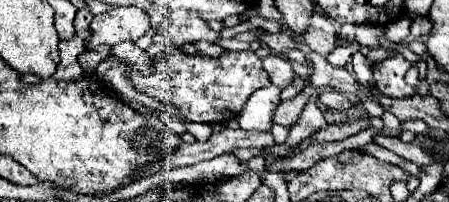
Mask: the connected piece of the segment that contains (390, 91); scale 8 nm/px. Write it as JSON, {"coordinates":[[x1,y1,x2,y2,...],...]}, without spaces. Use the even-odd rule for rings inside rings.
{"coordinates":[[396,54,374,66,374,84,380,94,390,98,408,98,414,96,416,90,404,82,404,74,412,64]]}

